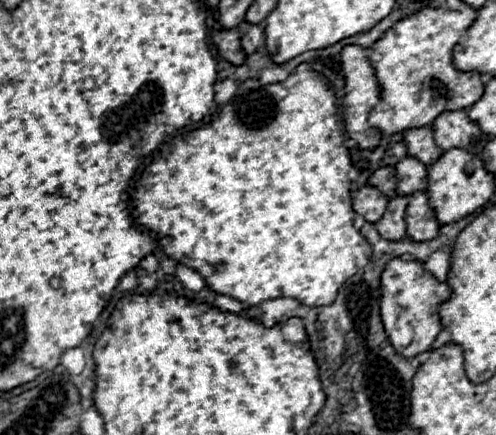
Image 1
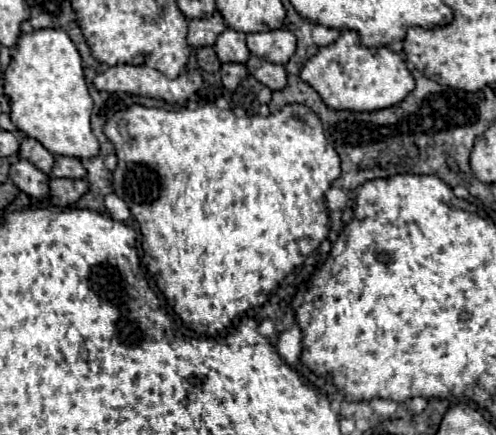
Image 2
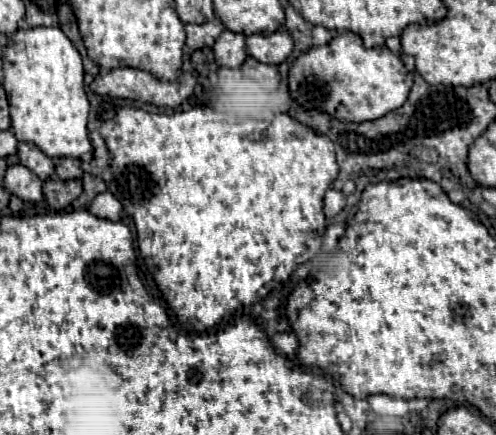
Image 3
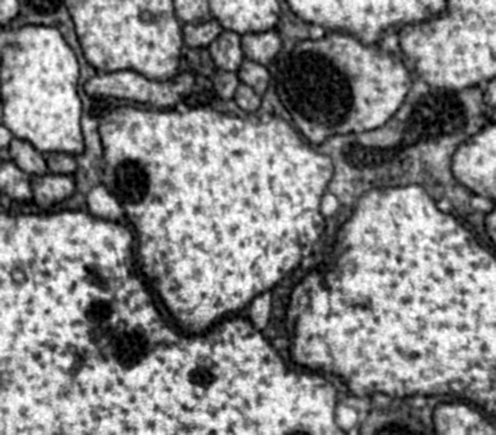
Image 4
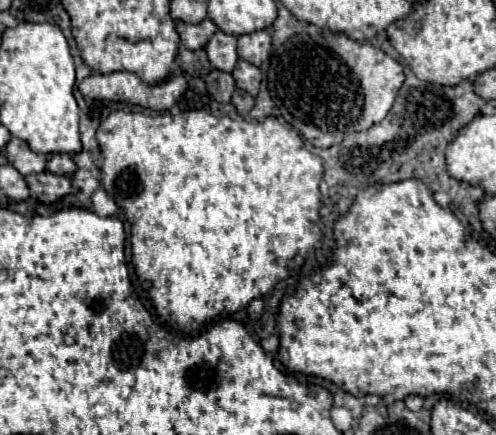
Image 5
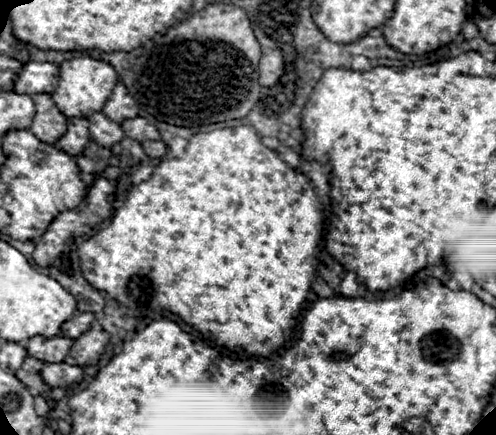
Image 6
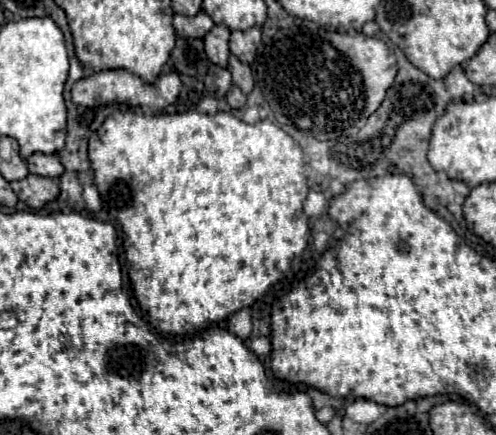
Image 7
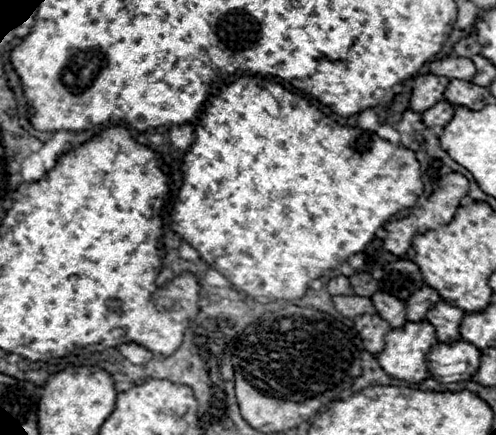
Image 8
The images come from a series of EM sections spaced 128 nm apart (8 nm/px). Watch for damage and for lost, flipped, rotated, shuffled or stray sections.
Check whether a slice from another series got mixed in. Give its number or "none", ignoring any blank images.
none

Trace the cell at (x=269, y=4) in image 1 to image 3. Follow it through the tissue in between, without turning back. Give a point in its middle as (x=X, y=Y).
(x=31, y=157)

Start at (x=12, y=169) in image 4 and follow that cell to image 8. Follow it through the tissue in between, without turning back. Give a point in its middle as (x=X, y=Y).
(x=460, y=68)

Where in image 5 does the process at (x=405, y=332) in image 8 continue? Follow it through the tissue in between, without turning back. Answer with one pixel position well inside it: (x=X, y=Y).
(x=243, y=7)

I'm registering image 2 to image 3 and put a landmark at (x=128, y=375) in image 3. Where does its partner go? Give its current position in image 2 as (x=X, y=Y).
(x=131, y=377)

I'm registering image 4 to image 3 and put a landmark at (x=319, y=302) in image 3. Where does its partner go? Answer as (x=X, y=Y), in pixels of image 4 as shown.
(x=318, y=299)

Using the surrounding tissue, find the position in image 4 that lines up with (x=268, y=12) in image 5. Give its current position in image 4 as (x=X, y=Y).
(x=267, y=11)

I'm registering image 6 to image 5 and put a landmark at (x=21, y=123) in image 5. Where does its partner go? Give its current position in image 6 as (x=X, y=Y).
(x=27, y=325)

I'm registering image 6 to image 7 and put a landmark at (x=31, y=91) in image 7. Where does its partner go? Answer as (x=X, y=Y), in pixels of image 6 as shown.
(x=8, y=295)

